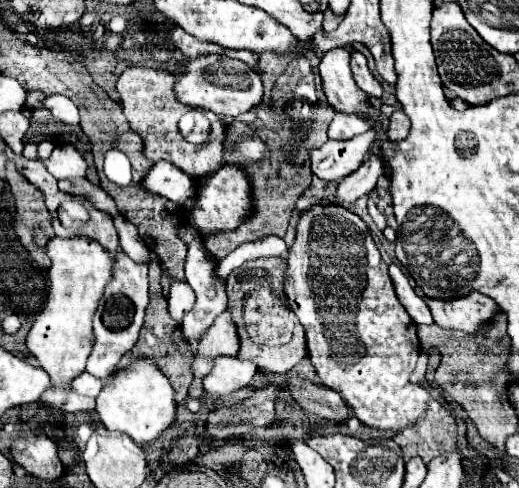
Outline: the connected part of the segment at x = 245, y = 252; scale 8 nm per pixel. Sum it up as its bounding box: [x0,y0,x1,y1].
[218,237,288,277]

